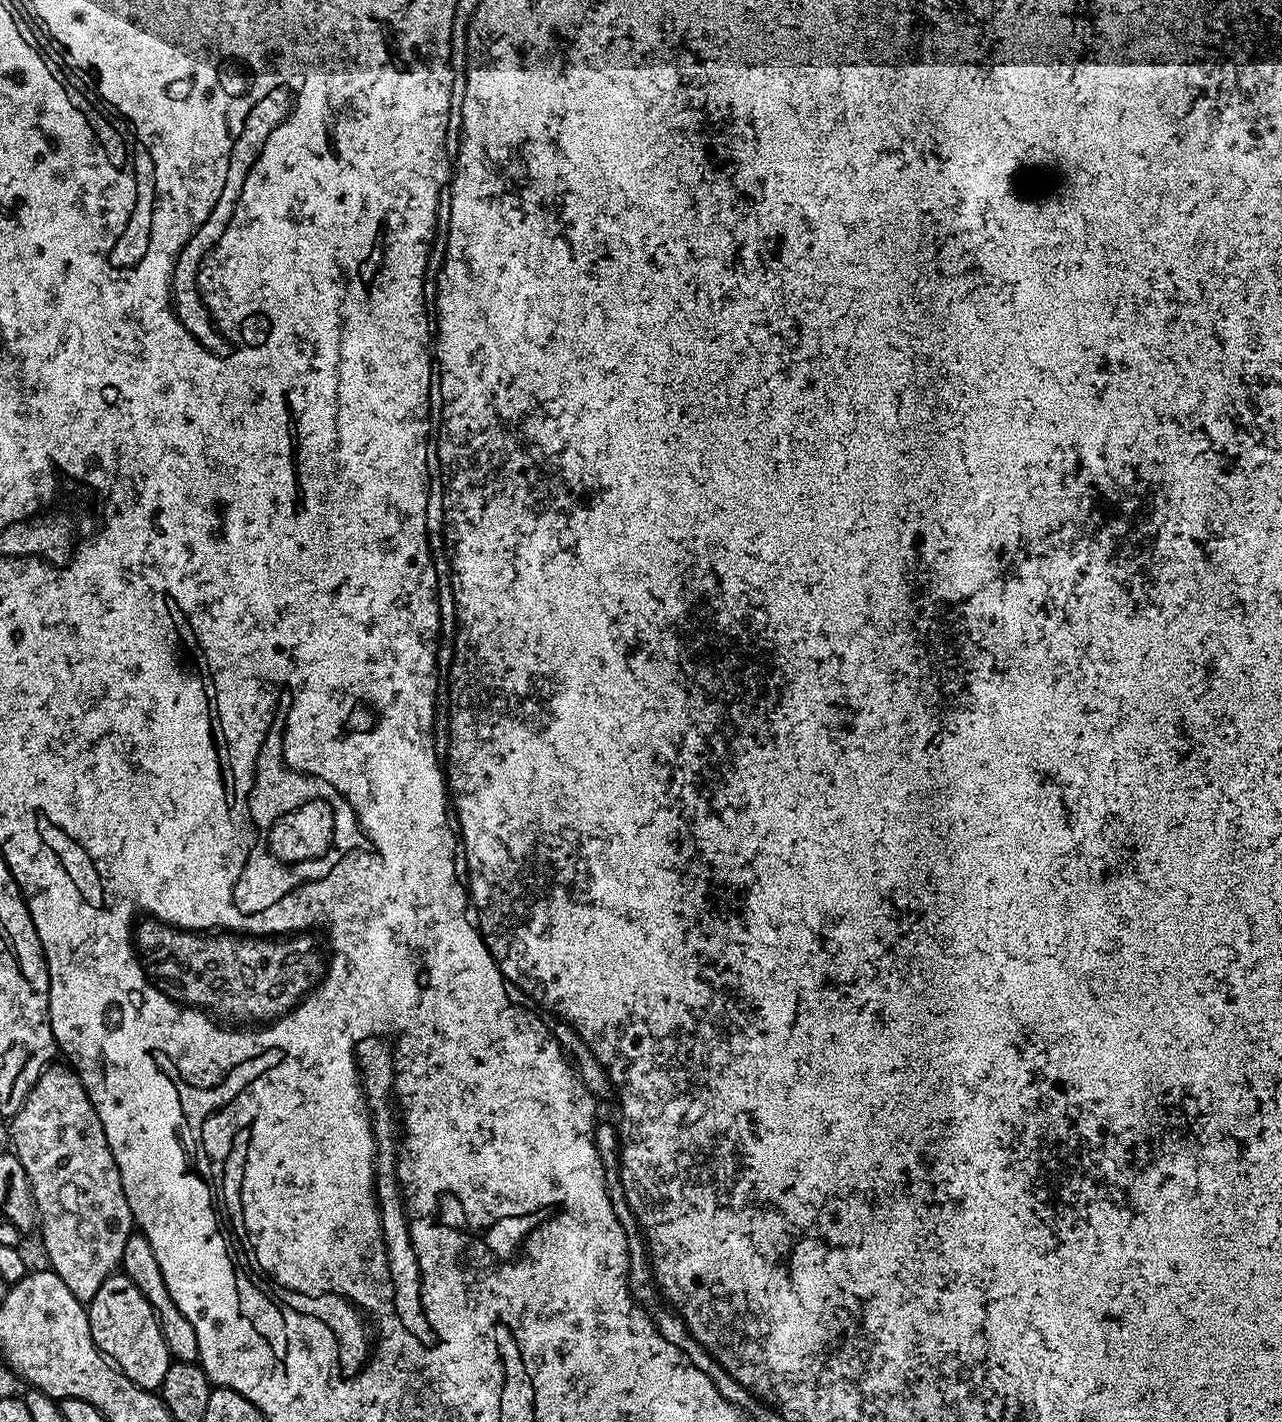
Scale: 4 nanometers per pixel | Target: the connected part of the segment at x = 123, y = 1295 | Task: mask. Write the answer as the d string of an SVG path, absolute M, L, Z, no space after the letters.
M113 1274L98 1286L98 1294L87 1301L90 1334L101 1352L120 1369L130 1382L149 1390L158 1390L170 1363L168 1347L150 1302L142 1298L142 1290L123 1274Z

